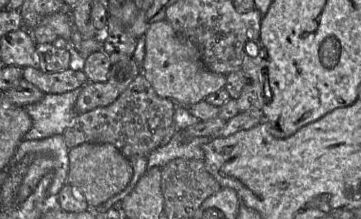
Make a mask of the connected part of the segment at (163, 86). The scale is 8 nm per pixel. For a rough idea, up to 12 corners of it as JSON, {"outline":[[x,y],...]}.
{"outline":[[167,20],[150,24],[142,73],[189,106],[225,87]]}

